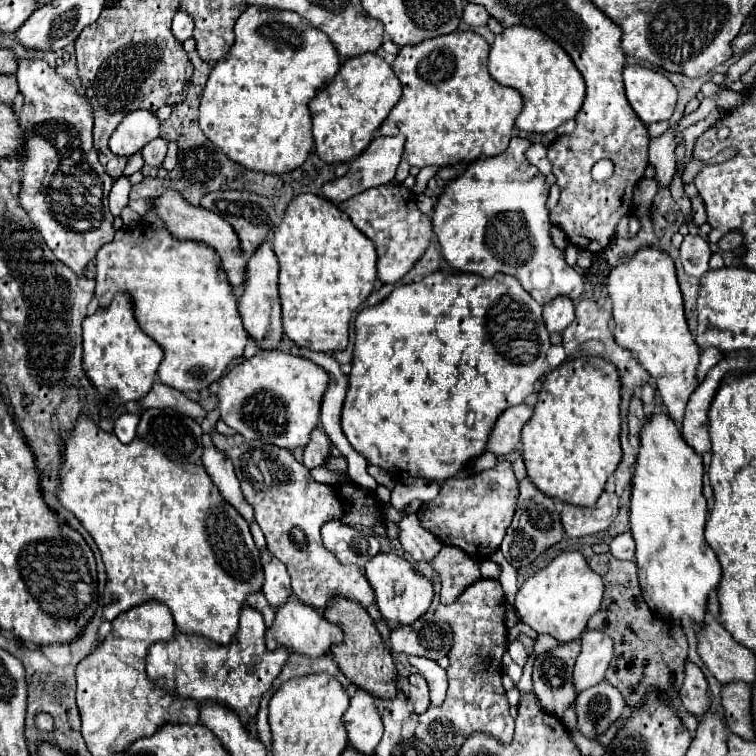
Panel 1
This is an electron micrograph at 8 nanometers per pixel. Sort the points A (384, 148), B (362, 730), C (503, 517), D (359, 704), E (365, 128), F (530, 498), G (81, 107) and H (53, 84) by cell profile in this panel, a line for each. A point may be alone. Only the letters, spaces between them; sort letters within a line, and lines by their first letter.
A
B D
C
E
F
G H

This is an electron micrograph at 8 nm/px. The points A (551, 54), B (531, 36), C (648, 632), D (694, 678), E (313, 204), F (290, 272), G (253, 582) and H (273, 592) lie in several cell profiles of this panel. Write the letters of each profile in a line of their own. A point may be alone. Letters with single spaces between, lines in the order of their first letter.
A B
C
D
E F
G
H

